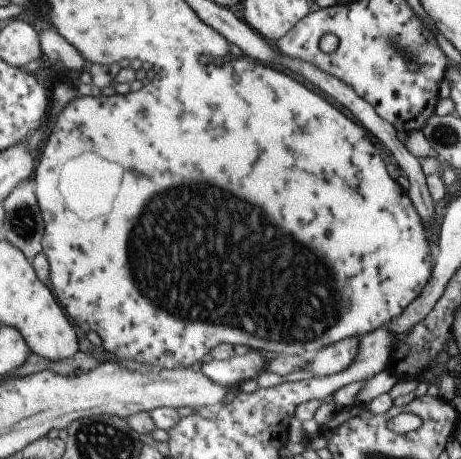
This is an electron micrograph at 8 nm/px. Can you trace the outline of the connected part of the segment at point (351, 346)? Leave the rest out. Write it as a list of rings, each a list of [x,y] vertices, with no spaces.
[[[358,337],[339,340],[324,347],[314,358],[310,359],[307,362],[307,368],[312,374],[320,377],[342,372],[356,358],[358,345]]]

